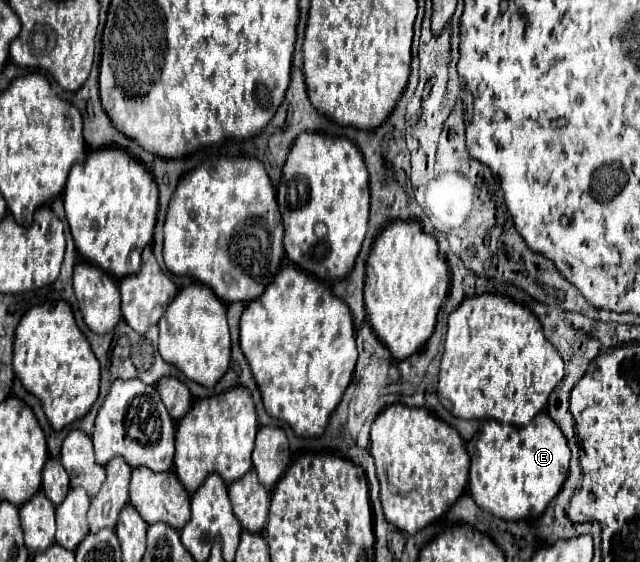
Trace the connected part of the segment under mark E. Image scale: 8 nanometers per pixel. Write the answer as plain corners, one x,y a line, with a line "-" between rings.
539,412
527,426
507,426
505,422
495,422
495,420
485,420
479,428
479,432
475,434
475,438
471,438
471,442
467,442
467,452
471,456
471,472
469,472
469,490
471,490
471,496
475,498
477,506
487,510
489,514
495,514
497,518
503,518
503,520
509,520
509,522
517,522
517,520
535,520
539,518
545,508
549,506
549,502
557,496
557,492
561,490
565,478
567,478
567,472
569,472
569,446
567,446
567,440
563,436
563,432
559,430
559,426
555,426
555,422
551,422
549,414
543,414

